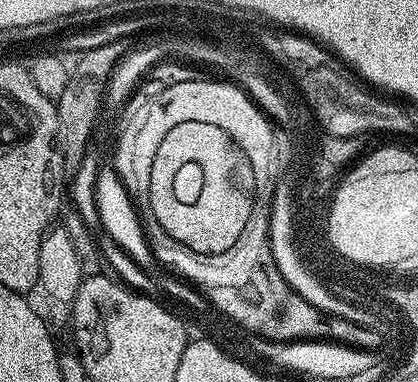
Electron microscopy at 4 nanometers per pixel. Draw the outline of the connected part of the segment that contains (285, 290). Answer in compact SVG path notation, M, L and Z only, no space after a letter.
M269 255L256 261L253 269L249 270L248 276L235 279L222 287L206 286L203 293L211 302L214 310L221 312L222 309L231 320L238 321L243 328L258 333L258 338L267 341L326 340L366 350L376 350L382 344L381 336L365 325L356 325L342 317L323 319L315 306L312 306L288 285L287 279L279 271L275 259Z

